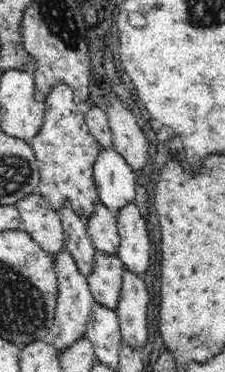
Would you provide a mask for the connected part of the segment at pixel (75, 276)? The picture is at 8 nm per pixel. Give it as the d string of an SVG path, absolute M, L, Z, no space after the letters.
M65 249L55 255L54 267L58 283L58 294L55 317L52 327L49 329L48 341L56 347L58 353L61 353L63 349L67 349L73 342L79 341L81 337L86 335L87 321L96 302L92 297L86 277L78 271L76 262Z

